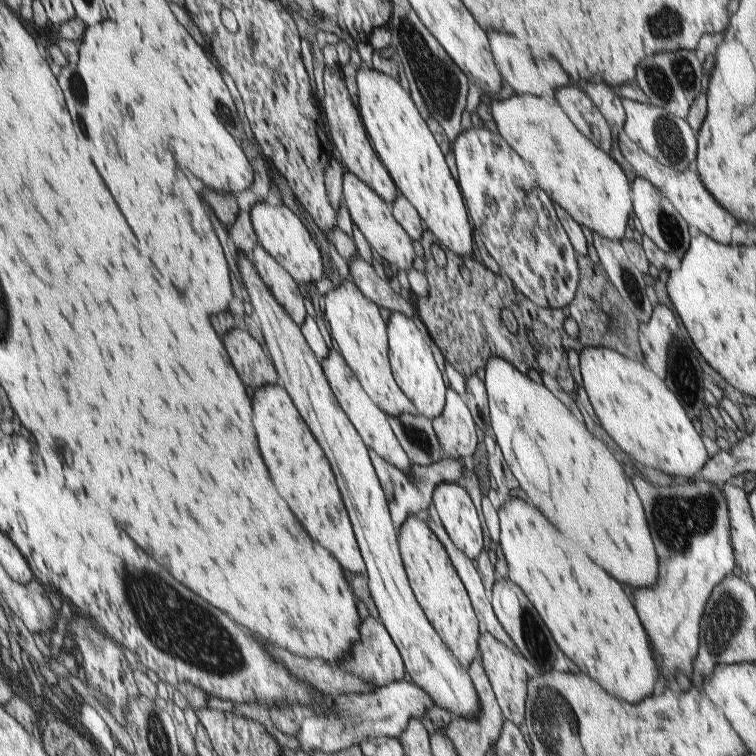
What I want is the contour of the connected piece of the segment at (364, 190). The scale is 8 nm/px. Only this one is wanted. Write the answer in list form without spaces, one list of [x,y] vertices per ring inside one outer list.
[[[345,171],[343,176],[343,195],[352,221],[358,226],[370,246],[382,258],[390,262],[396,270],[409,271],[412,268],[412,260],[414,260],[412,239],[406,234],[406,230],[396,222],[392,214],[392,206],[384,202],[361,177],[350,171]]]

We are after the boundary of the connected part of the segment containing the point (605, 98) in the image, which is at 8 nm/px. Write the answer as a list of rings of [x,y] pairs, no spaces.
[[[588,82],[585,92],[588,98],[594,102],[594,106],[600,110],[609,127],[616,126],[619,131],[622,131],[626,120],[625,110],[622,101],[616,96],[612,87]]]

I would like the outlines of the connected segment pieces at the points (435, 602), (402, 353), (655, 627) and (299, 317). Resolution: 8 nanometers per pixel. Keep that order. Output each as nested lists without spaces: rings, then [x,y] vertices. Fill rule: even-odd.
[[[408,514],[401,526],[400,543],[402,556],[405,558],[406,574],[416,600],[438,636],[468,671],[470,664],[477,659],[474,658],[474,654],[478,650],[478,618],[448,553],[421,515]]]
[[[391,312],[390,320],[388,320],[388,342],[390,342],[392,374],[398,388],[414,404],[418,414],[426,416],[428,420],[436,420],[438,416],[442,416],[442,412],[445,411],[446,384],[444,384],[440,368],[434,362],[432,350],[428,348],[428,342],[422,338],[422,332],[414,324],[414,319],[400,312]]]
[[[632,475],[634,488],[644,504],[648,526],[652,532],[652,540],[656,544],[658,562],[660,562],[660,578],[656,588],[642,588],[644,594],[638,596],[638,604],[642,604],[642,610],[636,610],[650,640],[654,640],[653,648],[656,651],[657,665],[660,673],[666,676],[674,676],[676,672],[686,672],[688,678],[692,678],[694,667],[698,660],[698,642],[700,642],[700,620],[704,614],[704,607],[712,588],[722,584],[726,576],[732,576],[737,571],[736,553],[732,543],[732,521],[729,519],[729,505],[725,499],[725,493],[716,484],[708,484],[701,478],[682,481],[680,486],[654,486],[648,479],[642,476]]]
[[[260,244],[254,245],[252,261],[258,276],[266,284],[266,288],[273,293],[278,304],[288,312],[292,320],[300,326],[305,323],[306,310],[304,310],[304,298],[300,294],[300,286],[294,280],[293,275]]]

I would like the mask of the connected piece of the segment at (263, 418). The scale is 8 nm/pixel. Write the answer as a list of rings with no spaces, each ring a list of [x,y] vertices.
[[[266,384],[254,391],[254,424],[258,424],[258,440],[262,440],[266,464],[270,464],[270,472],[274,472],[274,484],[278,484],[282,498],[290,500],[290,508],[298,512],[298,520],[306,524],[306,532],[342,560],[346,570],[358,576],[366,574],[332,467],[283,385]]]

